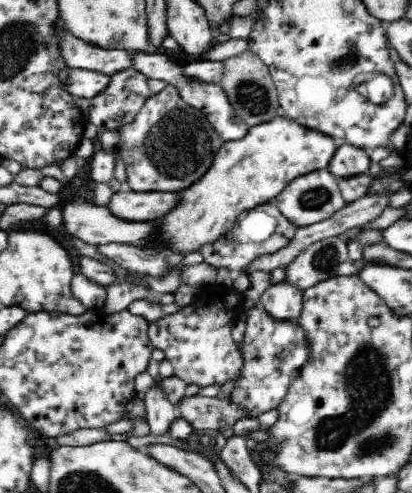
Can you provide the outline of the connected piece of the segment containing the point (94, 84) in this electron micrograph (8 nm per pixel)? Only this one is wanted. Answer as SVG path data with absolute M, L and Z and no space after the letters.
M68 69L62 75L62 89L72 96L90 99L96 94L100 94L106 84L110 82L110 76L102 72Z

